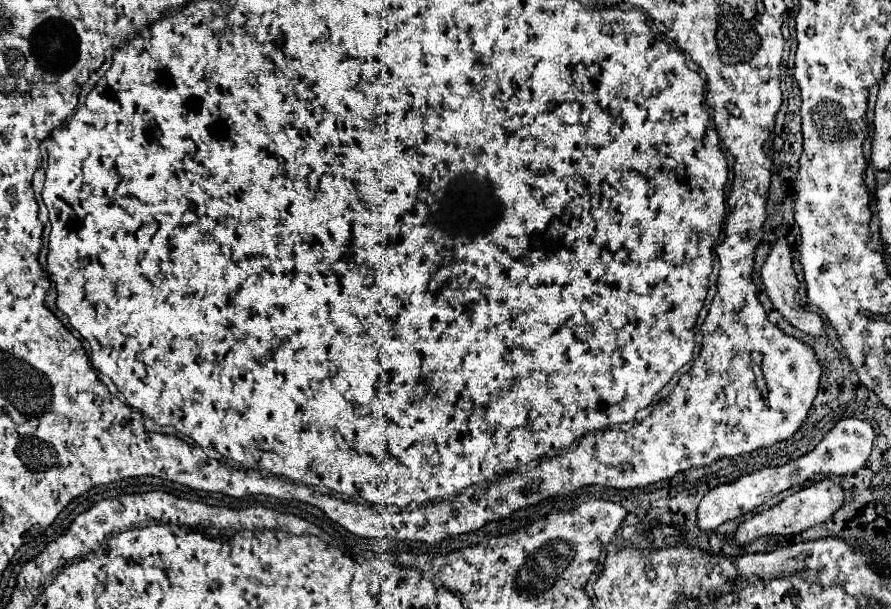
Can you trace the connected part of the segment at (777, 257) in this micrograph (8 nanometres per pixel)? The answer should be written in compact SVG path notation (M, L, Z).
M778 239L762 267L762 281L766 285L766 293L772 301L772 305L776 307L776 311L780 311L798 331L806 333L806 335L812 335L812 337L822 337L824 335L824 321L818 313L810 313L810 311L804 311L800 307L800 295L798 295L798 279L792 271L792 255L790 255L790 247L786 245L786 239Z

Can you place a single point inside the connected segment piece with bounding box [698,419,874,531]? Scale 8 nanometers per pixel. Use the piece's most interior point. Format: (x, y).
(847, 445)

